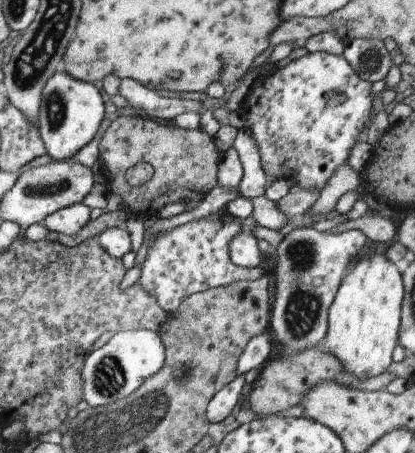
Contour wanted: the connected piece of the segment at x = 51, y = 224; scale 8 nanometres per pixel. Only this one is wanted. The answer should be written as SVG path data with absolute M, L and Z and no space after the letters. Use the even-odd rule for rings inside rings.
M82 203L73 204L47 216L41 224L57 235L75 235L89 221L89 213Z

